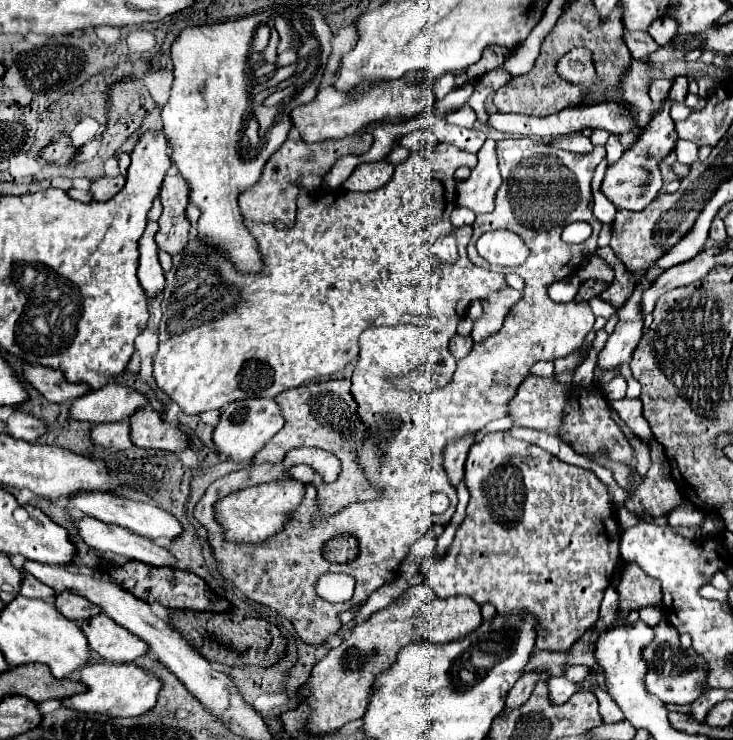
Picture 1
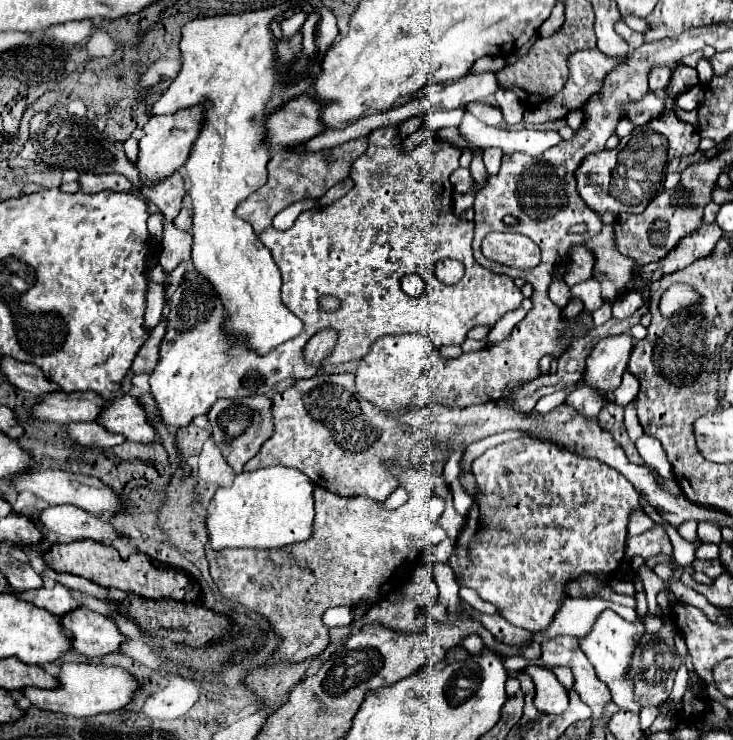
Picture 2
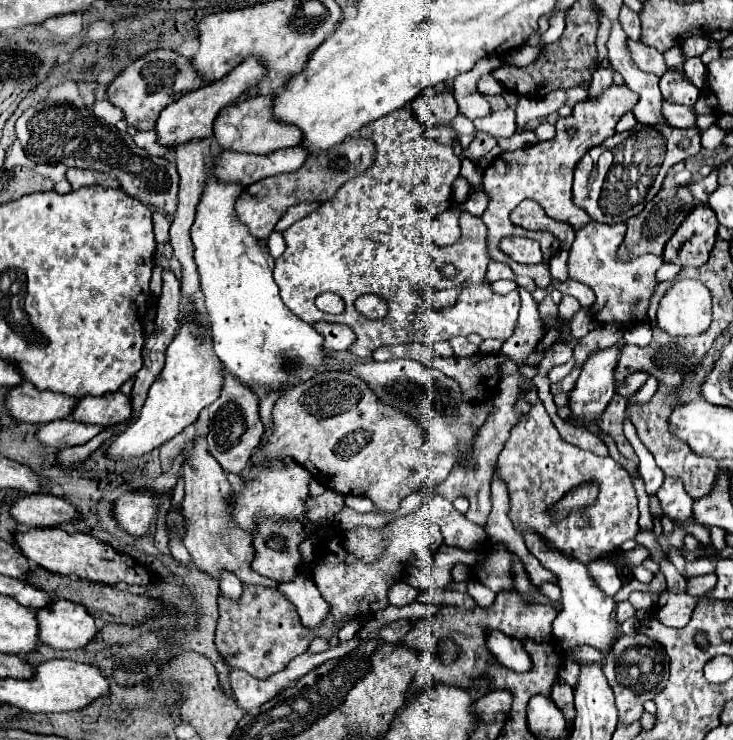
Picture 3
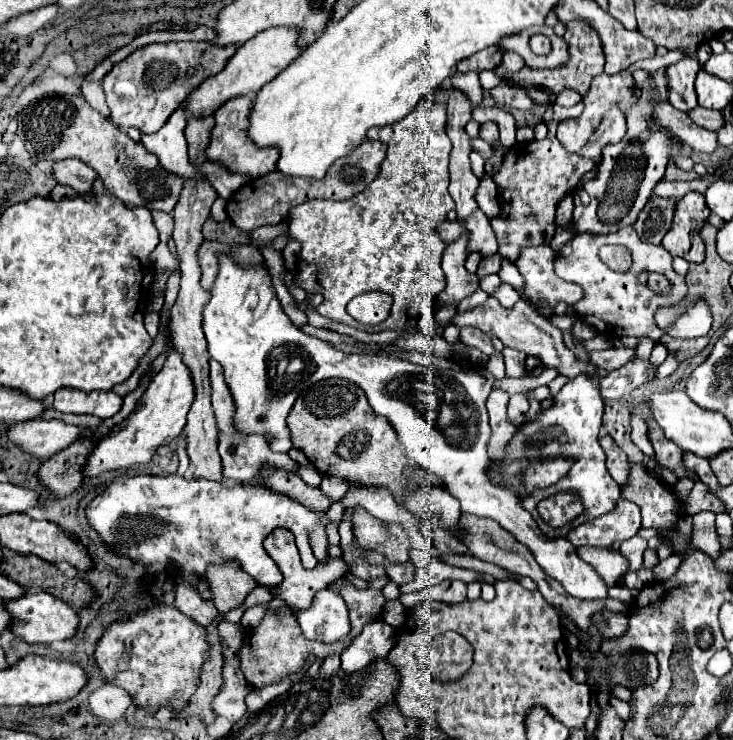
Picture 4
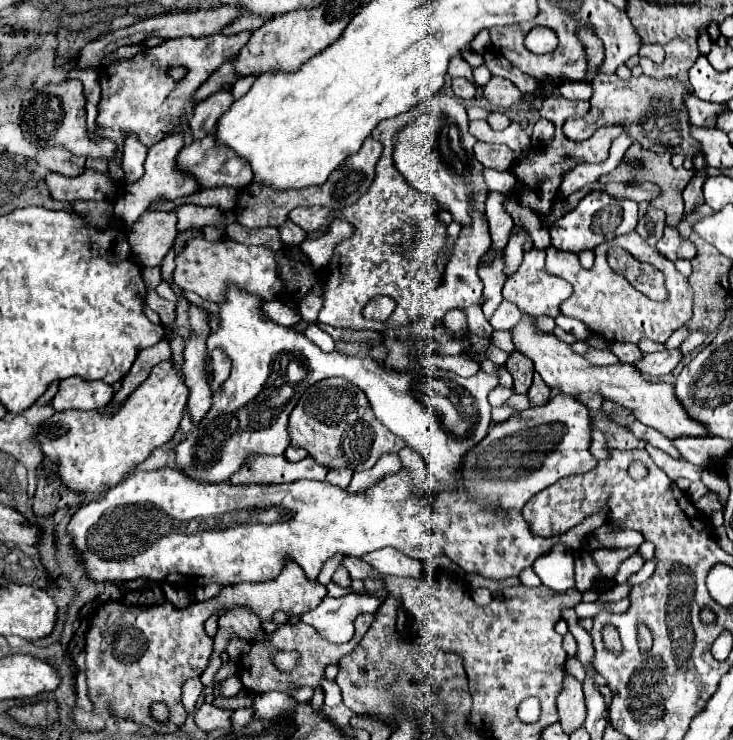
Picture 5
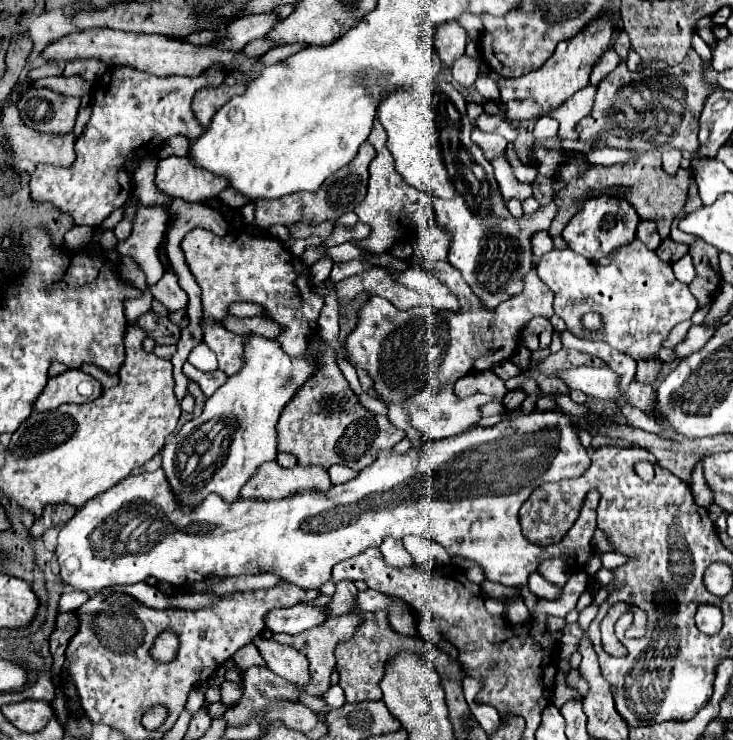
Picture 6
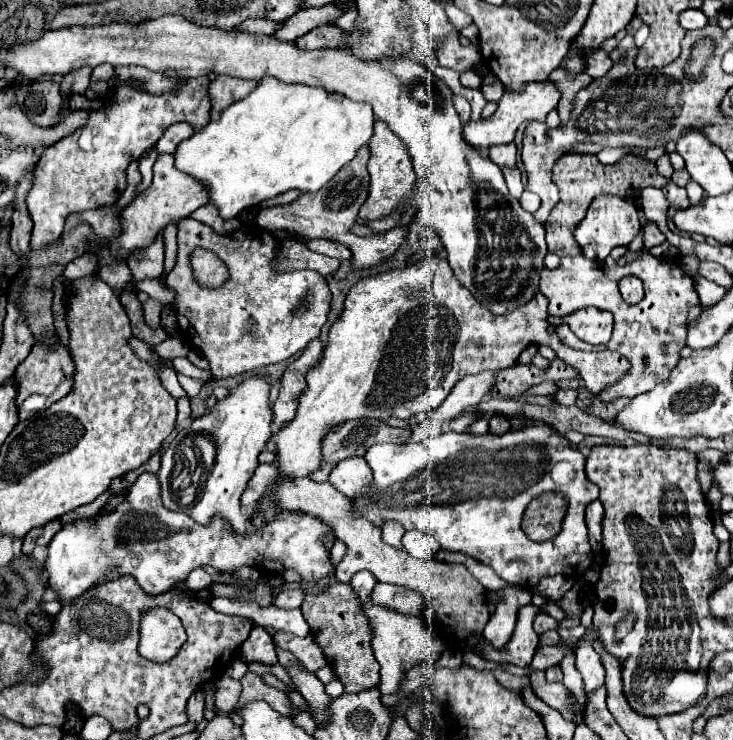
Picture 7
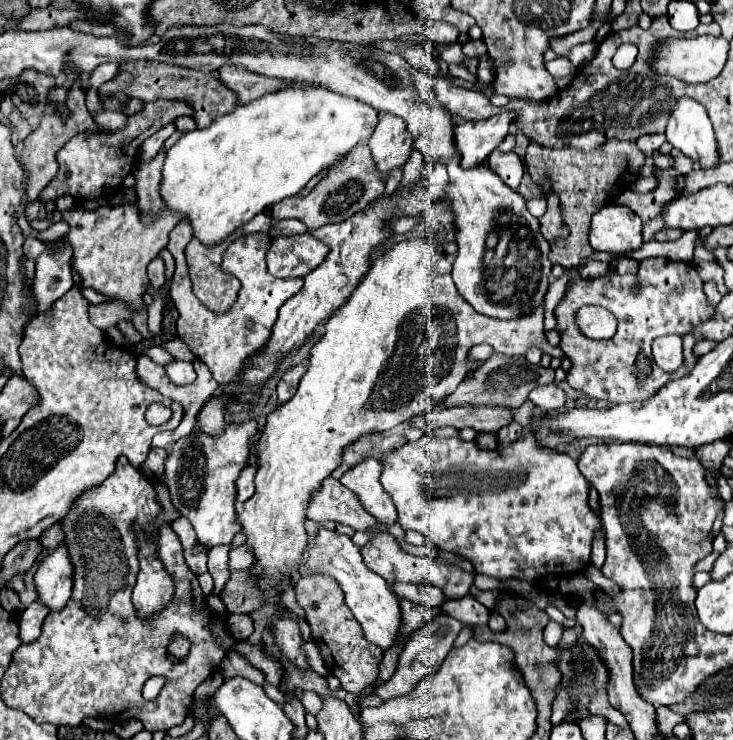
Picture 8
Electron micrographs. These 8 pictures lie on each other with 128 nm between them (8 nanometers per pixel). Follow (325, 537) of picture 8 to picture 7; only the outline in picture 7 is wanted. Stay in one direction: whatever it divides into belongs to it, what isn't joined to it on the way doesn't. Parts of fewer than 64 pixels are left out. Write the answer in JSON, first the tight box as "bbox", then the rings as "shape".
{"bbox":[350,570,446,694],"shape":[[[366,570],[356,572],[352,576],[350,584],[352,584],[354,592],[360,596],[360,600],[364,602],[364,612],[366,612],[370,626],[372,626],[372,648],[374,648],[376,660],[380,664],[380,686],[378,686],[378,690],[382,694],[396,694],[400,690],[400,684],[402,684],[404,674],[408,670],[412,670],[420,662],[436,664],[446,647],[438,635],[438,628],[427,624],[423,618],[404,616],[400,612],[370,604],[368,594],[372,594],[372,588],[376,586],[376,578],[370,572],[366,572]]]}

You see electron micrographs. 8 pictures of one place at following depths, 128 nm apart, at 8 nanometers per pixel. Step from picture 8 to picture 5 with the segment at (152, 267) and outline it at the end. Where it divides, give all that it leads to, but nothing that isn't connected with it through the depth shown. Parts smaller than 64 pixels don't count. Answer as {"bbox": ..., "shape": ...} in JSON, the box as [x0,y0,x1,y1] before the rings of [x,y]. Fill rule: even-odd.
{"bbox":[114,132,200,288],"shape":[[[170,132],[170,136],[164,136],[158,144],[152,144],[148,148],[148,156],[144,162],[144,170],[146,170],[144,176],[134,184],[128,184],[126,192],[118,196],[118,200],[114,202],[114,218],[118,222],[122,222],[124,226],[132,226],[148,210],[150,202],[190,196],[200,188],[198,180],[194,180],[194,176],[190,176],[188,172],[180,170],[176,164],[176,156],[178,156],[178,150],[182,150],[182,146],[184,146],[182,132]],[[144,268],[144,282],[148,288],[156,288],[160,282],[162,282],[162,276],[160,276],[160,268]]]}

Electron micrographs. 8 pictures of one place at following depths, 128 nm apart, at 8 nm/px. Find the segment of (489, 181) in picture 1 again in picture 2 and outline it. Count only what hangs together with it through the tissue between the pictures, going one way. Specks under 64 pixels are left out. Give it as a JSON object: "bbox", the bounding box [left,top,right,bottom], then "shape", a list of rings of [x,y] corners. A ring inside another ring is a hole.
{"bbox":[450,148,502,194],"shape":[[[484,148],[484,166],[486,166],[486,180],[494,174],[498,174],[498,168],[500,168],[500,162],[502,162],[502,150],[500,148]],[[458,168],[458,170],[454,170],[454,172],[450,174],[450,184],[454,184],[454,190],[456,190],[458,194],[478,192],[478,190],[482,190],[482,188],[486,186],[486,182],[484,182],[484,184],[474,182],[470,170],[464,170],[464,168]]]}

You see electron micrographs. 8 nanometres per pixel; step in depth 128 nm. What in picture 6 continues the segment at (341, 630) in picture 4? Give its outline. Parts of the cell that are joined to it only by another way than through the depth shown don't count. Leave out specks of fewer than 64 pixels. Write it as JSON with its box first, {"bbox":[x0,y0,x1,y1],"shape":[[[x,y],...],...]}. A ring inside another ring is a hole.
{"bbox":[266,590,388,634],"shape":[[[376,590],[358,592],[354,608],[356,608],[356,612],[378,612],[378,610],[386,610],[388,608],[388,596],[384,596],[382,592],[376,592]],[[298,604],[292,608],[282,608],[282,610],[272,610],[266,616],[266,626],[272,632],[286,632],[286,634],[296,634],[304,632],[312,626],[322,624],[328,618],[324,606],[308,606],[308,604]]]}

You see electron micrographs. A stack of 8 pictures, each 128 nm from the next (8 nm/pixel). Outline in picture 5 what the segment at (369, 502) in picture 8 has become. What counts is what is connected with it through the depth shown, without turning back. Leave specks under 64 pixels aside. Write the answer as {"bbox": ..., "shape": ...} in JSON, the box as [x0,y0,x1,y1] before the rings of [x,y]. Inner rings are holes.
{"bbox":[326,470,422,578],"shape":[[[328,470],[326,482],[328,482],[328,484],[334,484],[334,486],[338,486],[338,488],[348,488],[352,474],[354,474],[354,472],[350,472],[350,470]],[[382,548],[382,550],[370,552],[362,560],[384,576],[400,576],[400,578],[422,576],[422,562],[408,558],[406,554],[402,554],[394,548]]]}

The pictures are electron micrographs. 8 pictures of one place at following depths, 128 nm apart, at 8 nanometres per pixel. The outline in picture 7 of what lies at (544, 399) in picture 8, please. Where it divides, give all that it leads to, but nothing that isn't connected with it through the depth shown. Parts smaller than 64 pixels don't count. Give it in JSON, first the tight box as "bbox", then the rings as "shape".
{"bbox":[554,390,578,406],"shape":[[[558,390],[554,394],[554,400],[562,406],[574,406],[576,404],[576,398],[578,398],[578,392],[576,390]]]}

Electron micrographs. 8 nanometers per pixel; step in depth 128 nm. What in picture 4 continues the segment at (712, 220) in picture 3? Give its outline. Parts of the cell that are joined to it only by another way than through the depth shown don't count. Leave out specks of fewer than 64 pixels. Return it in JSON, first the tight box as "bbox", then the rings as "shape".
{"bbox":[662,192,710,264],"shape":[[[696,192],[686,194],[676,206],[672,228],[664,236],[662,246],[672,256],[680,256],[688,262],[700,264],[702,258],[706,256],[704,254],[706,246],[702,244],[700,230],[706,224],[708,216],[710,216],[710,208],[706,206],[704,196]]]}

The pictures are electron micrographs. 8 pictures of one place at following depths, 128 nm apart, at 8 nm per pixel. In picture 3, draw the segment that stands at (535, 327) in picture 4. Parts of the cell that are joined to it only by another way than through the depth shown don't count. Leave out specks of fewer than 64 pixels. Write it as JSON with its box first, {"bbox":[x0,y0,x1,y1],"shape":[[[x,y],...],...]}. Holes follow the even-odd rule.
{"bbox":[274,110,520,358],"shape":[[[398,110],[382,120],[374,120],[362,128],[362,136],[370,138],[376,146],[374,164],[356,176],[354,180],[346,182],[334,198],[324,202],[316,212],[308,214],[306,218],[294,222],[290,228],[282,232],[286,240],[284,254],[276,260],[274,274],[276,284],[282,288],[284,304],[304,322],[342,322],[350,326],[356,334],[356,342],[352,344],[350,352],[358,358],[368,358],[372,352],[384,344],[400,344],[400,342],[448,342],[454,336],[468,336],[480,334],[482,338],[498,338],[508,340],[514,334],[518,310],[520,310],[520,296],[518,290],[508,294],[496,294],[490,288],[486,278],[488,266],[488,250],[486,250],[486,226],[482,222],[482,232],[476,232],[476,240],[458,240],[452,246],[438,246],[422,236],[422,226],[430,224],[438,214],[450,208],[450,188],[456,176],[460,174],[462,160],[452,152],[450,146],[432,144],[424,136],[424,124],[418,122],[412,112]],[[452,262],[458,268],[458,276],[452,280],[442,280],[440,266]],[[418,286],[434,286],[434,288],[462,288],[456,304],[436,310],[428,304],[422,296],[418,296]],[[322,292],[334,292],[342,296],[346,302],[346,310],[340,316],[318,312],[314,298]],[[362,294],[378,294],[386,300],[388,314],[382,320],[368,320],[356,308],[354,302]]]}

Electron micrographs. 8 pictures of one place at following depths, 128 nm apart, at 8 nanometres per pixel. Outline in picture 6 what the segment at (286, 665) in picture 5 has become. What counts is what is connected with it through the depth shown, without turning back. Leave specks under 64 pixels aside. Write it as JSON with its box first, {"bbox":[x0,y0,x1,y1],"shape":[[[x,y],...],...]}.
{"bbox":[252,629,310,684],"shape":[[[264,629],[262,636],[252,640],[258,646],[266,666],[274,674],[286,678],[292,684],[308,684],[310,682],[310,672],[308,672],[306,656],[302,652],[298,652],[296,648],[292,648],[292,646],[278,644],[276,640],[272,640],[272,636],[273,633],[270,630]]]}

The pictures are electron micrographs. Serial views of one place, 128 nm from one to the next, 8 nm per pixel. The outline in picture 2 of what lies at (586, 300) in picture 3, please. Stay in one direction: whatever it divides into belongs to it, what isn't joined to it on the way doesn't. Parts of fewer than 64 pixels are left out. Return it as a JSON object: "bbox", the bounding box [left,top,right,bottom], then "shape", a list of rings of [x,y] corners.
{"bbox":[572,278,604,312],"shape":[[[594,278],[584,280],[580,284],[574,284],[572,286],[572,296],[580,298],[588,312],[594,312],[594,310],[598,310],[604,304],[604,300],[600,296],[600,282],[596,282]]]}

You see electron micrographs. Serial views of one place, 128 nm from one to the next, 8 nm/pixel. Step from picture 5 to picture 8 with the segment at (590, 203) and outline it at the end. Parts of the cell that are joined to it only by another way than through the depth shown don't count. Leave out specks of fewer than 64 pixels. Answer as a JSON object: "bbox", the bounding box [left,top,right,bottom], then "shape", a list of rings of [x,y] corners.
{"bbox":[588,204,642,252],"shape":[[[606,204],[592,216],[588,242],[598,252],[638,250],[642,246],[642,220],[628,206]]]}

